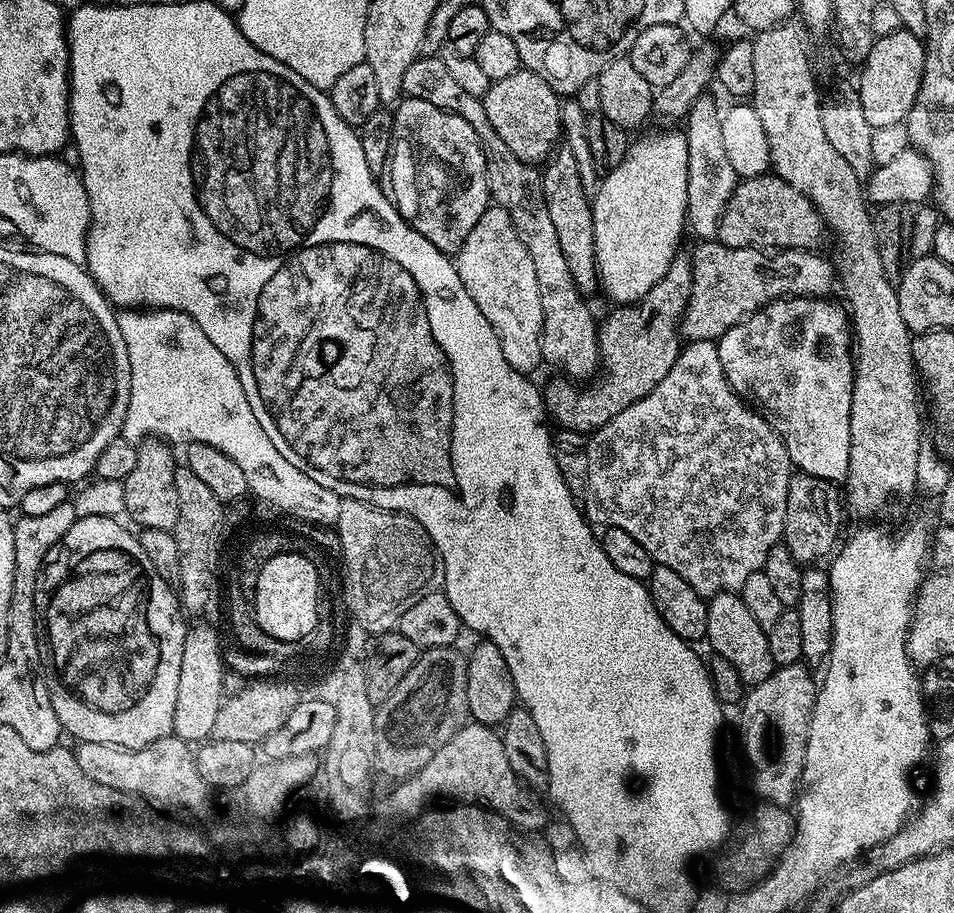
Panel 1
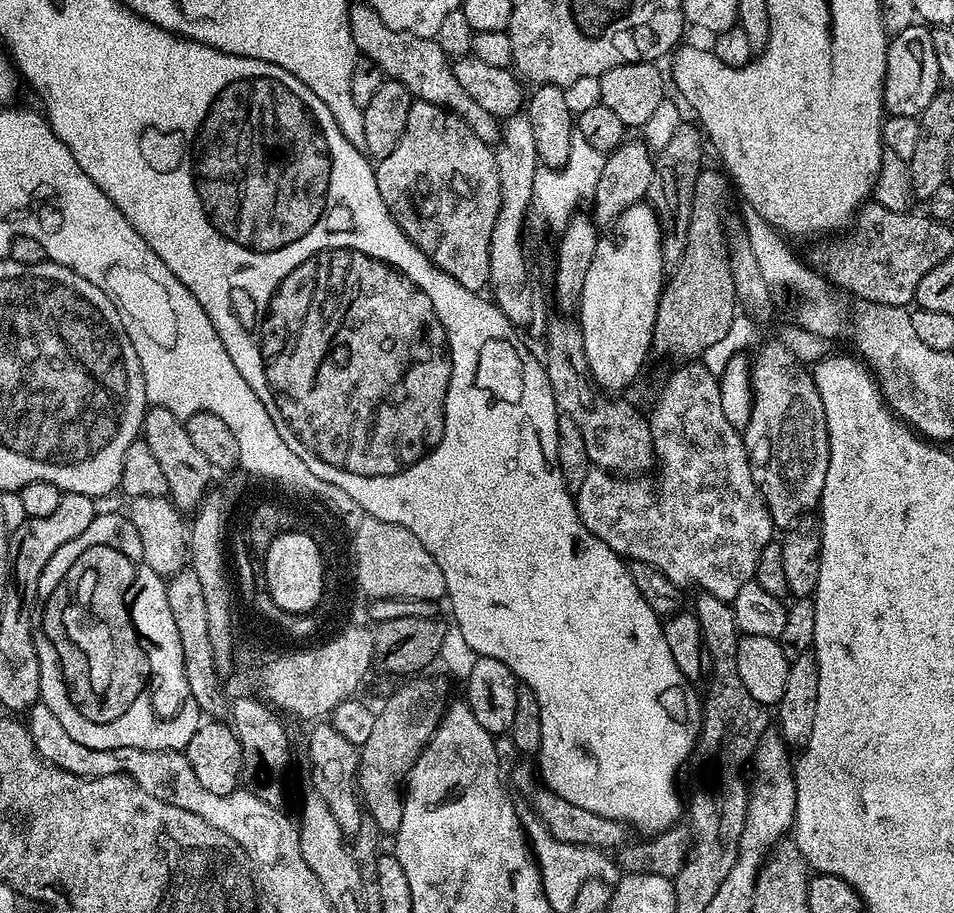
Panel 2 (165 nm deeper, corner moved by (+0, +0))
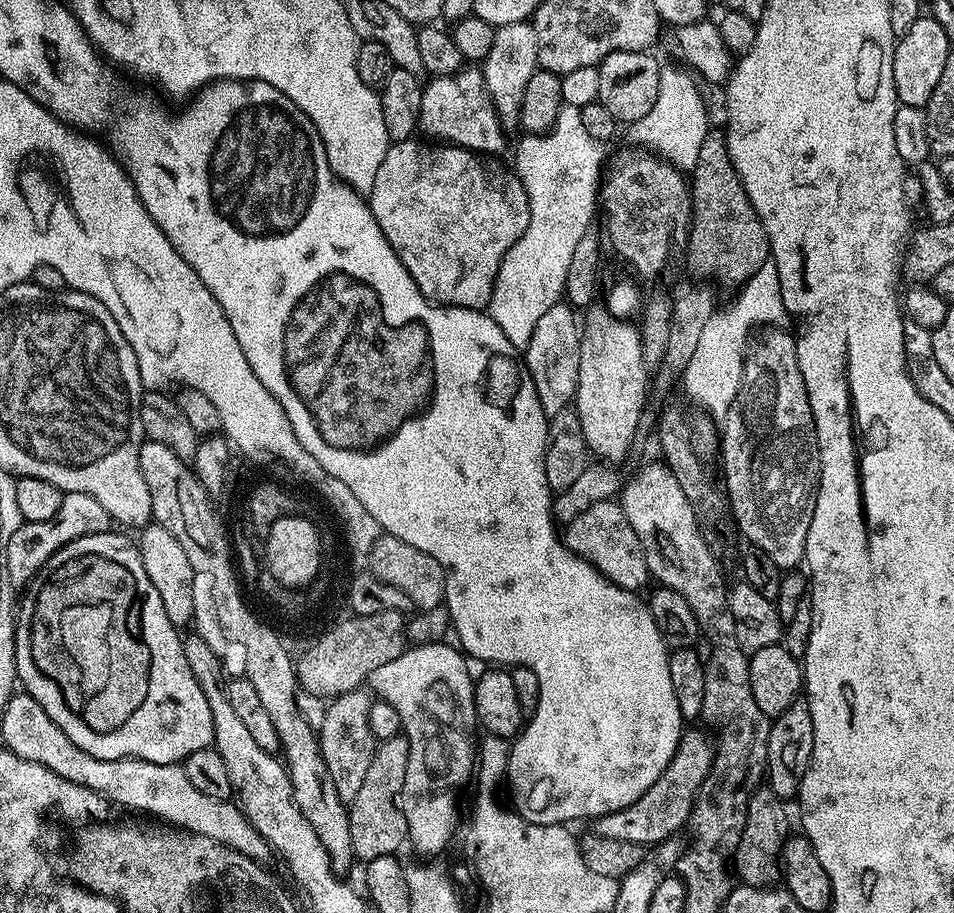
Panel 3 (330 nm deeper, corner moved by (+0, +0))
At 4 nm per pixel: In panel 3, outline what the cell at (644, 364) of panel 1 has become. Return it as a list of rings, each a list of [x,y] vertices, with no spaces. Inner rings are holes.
[[[710,130],[702,138],[702,147],[690,169],[690,191],[692,224],[686,241],[688,268],[697,276],[697,281],[717,280],[731,290],[739,289],[769,260],[770,249],[766,230],[740,185],[738,170],[734,170],[723,131]]]

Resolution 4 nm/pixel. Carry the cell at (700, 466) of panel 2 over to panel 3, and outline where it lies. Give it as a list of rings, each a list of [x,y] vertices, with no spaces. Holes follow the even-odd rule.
[[[611,499],[600,500],[590,506],[590,510],[582,510],[582,514],[578,514],[578,518],[571,520],[563,529],[562,539],[573,554],[588,561],[596,571],[619,588],[640,590],[644,583],[649,583],[648,567],[640,539],[624,517],[619,503]]]

